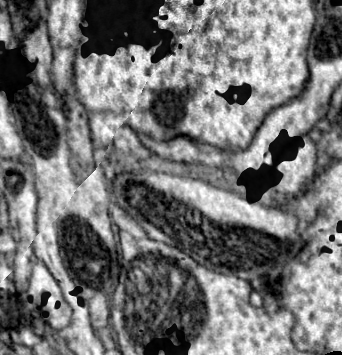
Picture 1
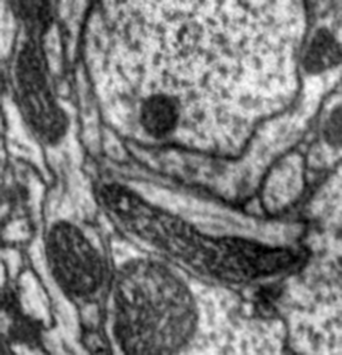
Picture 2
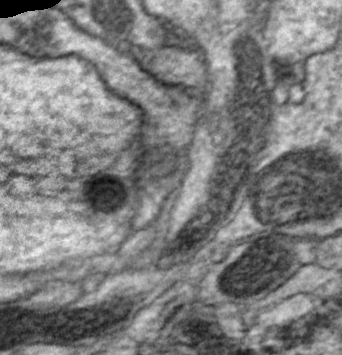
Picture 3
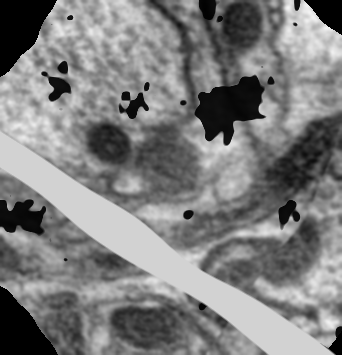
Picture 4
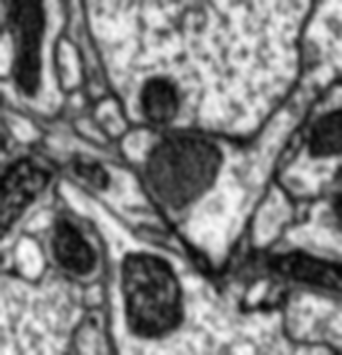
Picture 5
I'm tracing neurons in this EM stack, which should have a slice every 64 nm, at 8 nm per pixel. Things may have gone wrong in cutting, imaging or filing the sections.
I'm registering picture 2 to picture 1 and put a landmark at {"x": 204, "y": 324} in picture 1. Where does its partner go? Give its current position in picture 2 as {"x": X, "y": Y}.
{"x": 195, "y": 335}

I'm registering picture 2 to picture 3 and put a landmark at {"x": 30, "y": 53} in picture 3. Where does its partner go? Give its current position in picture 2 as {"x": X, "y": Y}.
{"x": 303, "y": 43}

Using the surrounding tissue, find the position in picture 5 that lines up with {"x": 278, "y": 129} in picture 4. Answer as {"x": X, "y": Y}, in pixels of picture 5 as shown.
{"x": 274, "y": 226}

